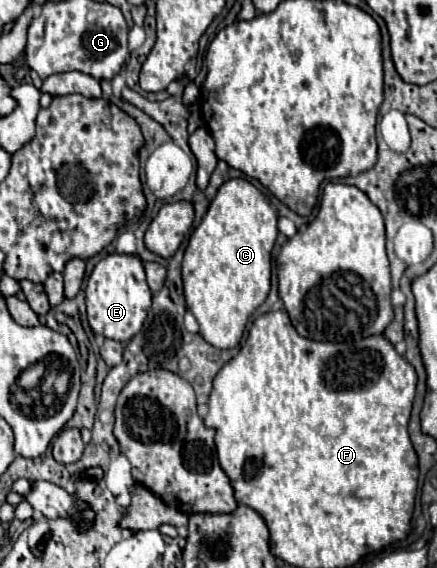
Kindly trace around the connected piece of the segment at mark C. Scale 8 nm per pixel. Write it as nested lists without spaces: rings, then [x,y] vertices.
[[[234,178],[218,188],[206,216],[190,236],[182,260],[186,306],[196,316],[202,338],[216,348],[238,346],[248,318],[270,292],[276,220],[262,192],[248,180]]]

